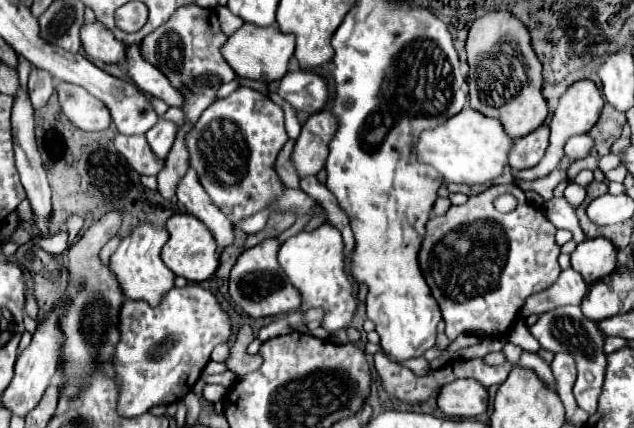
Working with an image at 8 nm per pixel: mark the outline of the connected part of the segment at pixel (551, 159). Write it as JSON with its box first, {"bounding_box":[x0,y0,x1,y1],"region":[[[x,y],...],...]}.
{"bounding_box":[517,80,605,180],"region":[[[579,80],[579,82],[571,84],[567,88],[567,92],[559,98],[559,106],[557,106],[557,110],[555,110],[555,114],[551,118],[551,124],[549,124],[549,128],[551,128],[551,144],[549,144],[549,148],[547,148],[541,164],[535,166],[535,168],[519,172],[517,178],[519,180],[537,180],[537,178],[547,176],[559,164],[559,160],[563,158],[563,144],[567,142],[567,138],[575,136],[575,134],[589,132],[595,126],[595,122],[599,120],[599,116],[603,112],[603,104],[605,104],[603,96],[601,96],[599,88],[591,80]]]}

